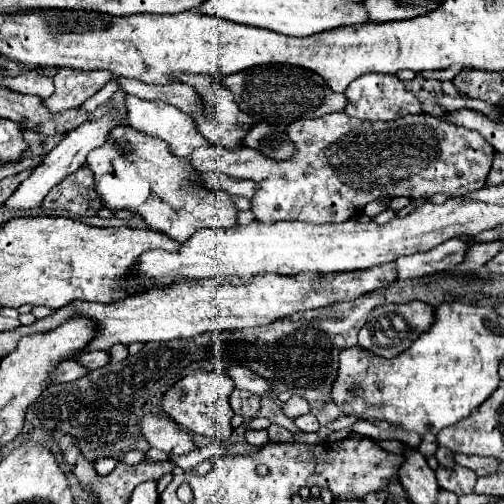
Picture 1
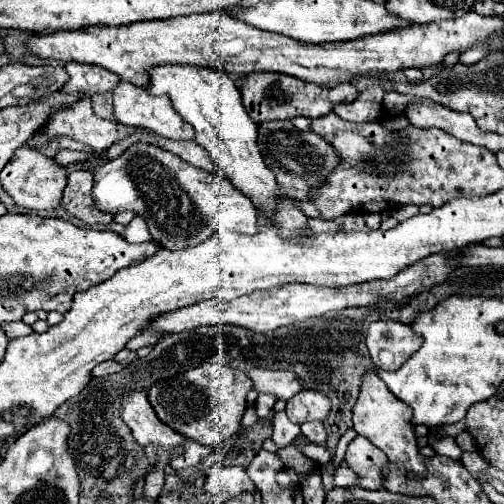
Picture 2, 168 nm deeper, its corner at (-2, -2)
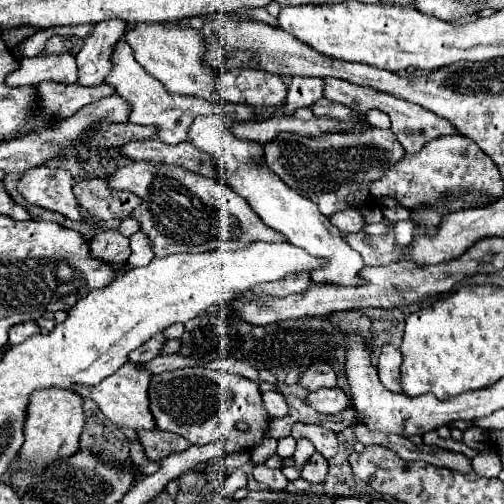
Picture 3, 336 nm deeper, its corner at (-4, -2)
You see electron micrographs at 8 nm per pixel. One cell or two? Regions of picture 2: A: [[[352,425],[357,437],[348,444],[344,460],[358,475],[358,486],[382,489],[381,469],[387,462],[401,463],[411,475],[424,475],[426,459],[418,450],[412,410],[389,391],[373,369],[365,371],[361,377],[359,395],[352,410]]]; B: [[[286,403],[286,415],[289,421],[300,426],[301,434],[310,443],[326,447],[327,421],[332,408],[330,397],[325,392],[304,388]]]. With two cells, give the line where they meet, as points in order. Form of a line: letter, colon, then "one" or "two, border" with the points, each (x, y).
A: two, border (357, 436), (367, 438), (389, 461)
B: two, border (326, 423), (315, 419), (302, 422), (299, 425)

